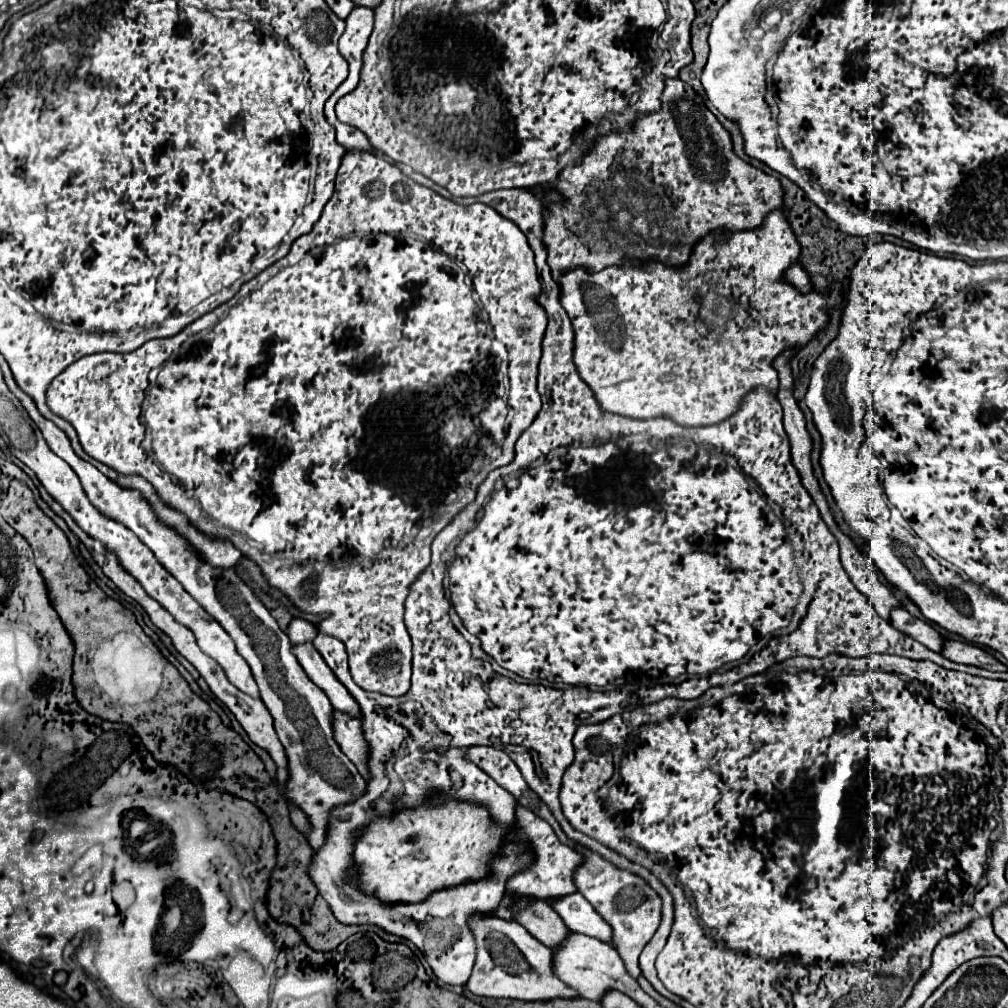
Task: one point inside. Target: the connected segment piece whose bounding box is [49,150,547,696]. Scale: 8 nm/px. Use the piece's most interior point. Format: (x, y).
(274, 373)

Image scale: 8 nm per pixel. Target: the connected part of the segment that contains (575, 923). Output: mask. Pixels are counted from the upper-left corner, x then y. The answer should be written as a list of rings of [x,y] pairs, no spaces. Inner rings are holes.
[[[579,892],[563,896],[563,898],[555,900],[551,906],[559,912],[559,916],[563,918],[563,922],[567,924],[569,930],[597,938],[605,944],[613,944],[611,926],[603,920],[601,914],[595,912],[595,908]]]

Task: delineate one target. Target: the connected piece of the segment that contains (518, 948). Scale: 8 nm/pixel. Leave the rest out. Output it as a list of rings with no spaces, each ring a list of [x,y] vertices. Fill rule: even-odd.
[[[475,914],[469,928],[477,942],[477,960],[467,988],[485,998],[511,998],[523,1002],[549,1002],[555,998],[575,1000],[579,992],[561,982],[553,972],[553,952],[535,940],[519,922]]]

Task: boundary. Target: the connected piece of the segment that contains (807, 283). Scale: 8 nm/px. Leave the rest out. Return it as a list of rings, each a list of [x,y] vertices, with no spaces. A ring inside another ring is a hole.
[[[793,264],[789,266],[785,272],[783,272],[783,280],[795,288],[799,288],[799,292],[809,292],[811,290],[811,280],[807,276],[807,272],[799,266],[799,264]]]

